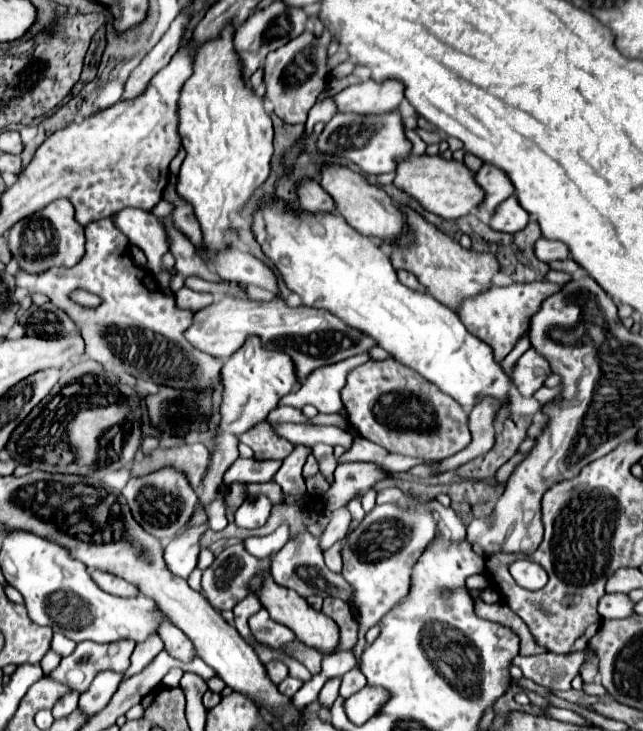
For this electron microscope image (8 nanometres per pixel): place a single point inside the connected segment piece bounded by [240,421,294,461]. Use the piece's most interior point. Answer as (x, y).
(267, 445)

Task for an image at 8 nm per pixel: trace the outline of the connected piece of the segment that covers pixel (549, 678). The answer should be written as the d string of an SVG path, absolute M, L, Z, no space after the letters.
M582 651L570 655L554 655L554 653L540 653L540 655L517 655L512 665L524 671L524 677L552 689L552 691L566 691L570 689L572 679L580 673L582 663L586 657Z

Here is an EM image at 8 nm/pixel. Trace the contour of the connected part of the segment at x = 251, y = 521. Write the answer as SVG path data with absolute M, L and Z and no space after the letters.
M266 495L248 497L236 511L236 525L244 529L256 529L262 527L272 511L272 501Z

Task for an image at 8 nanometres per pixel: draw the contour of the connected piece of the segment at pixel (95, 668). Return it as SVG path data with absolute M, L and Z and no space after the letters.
M128 639L106 645L82 641L68 657L60 661L60 665L50 673L50 677L72 689L86 691L98 671L126 671L130 667L130 655L134 651L134 645L136 643Z

